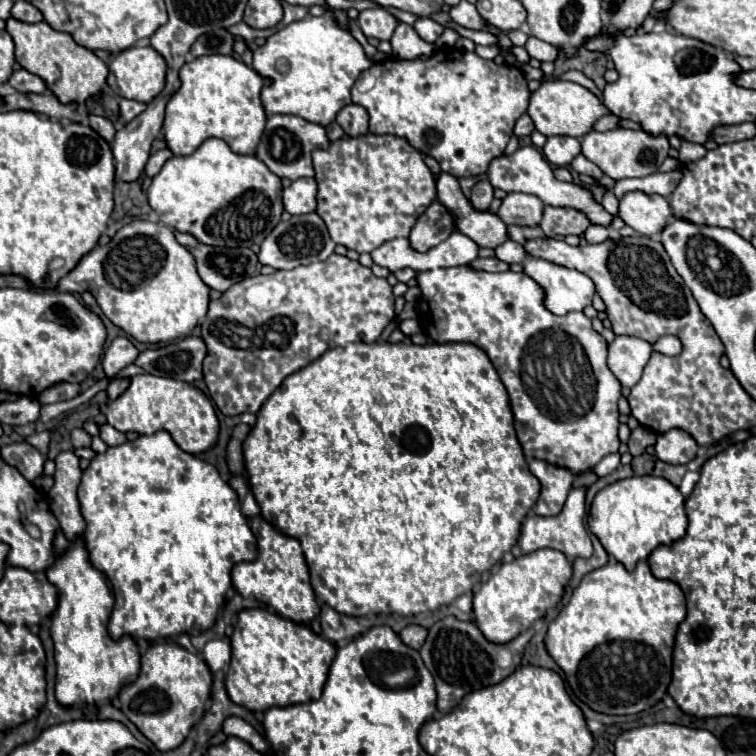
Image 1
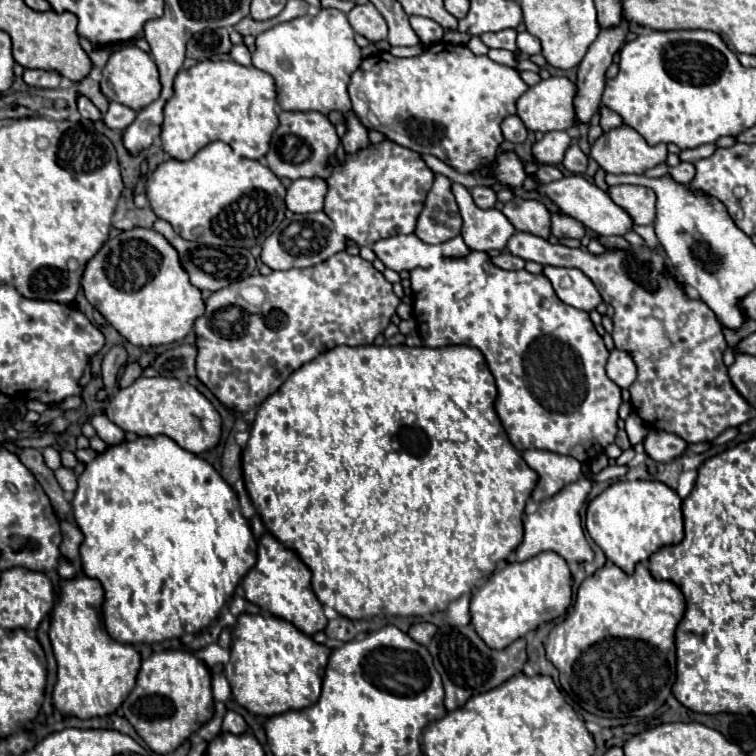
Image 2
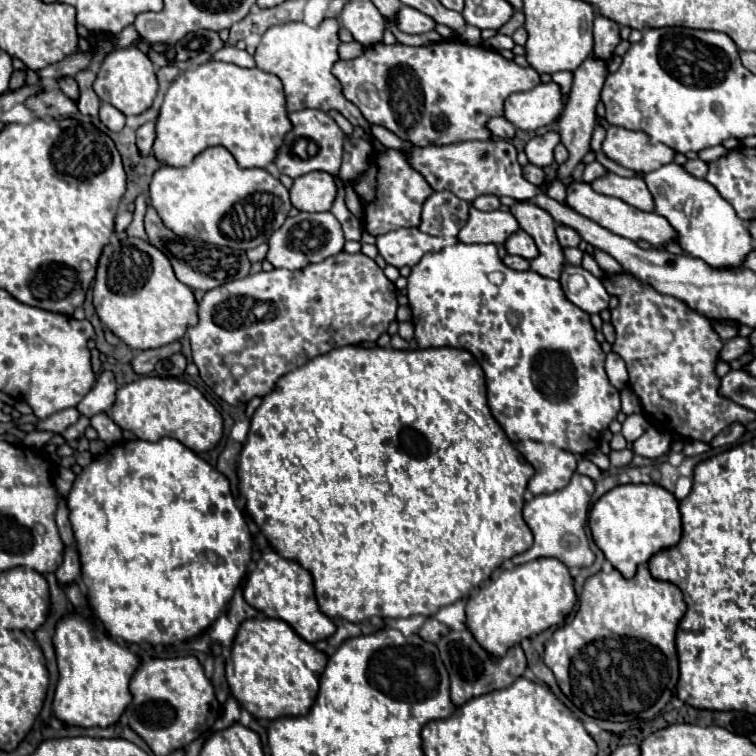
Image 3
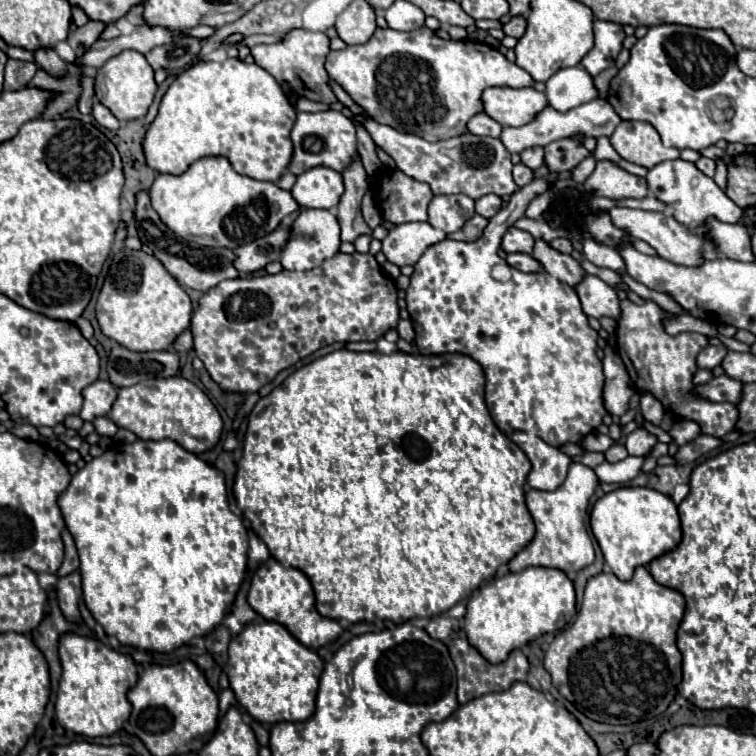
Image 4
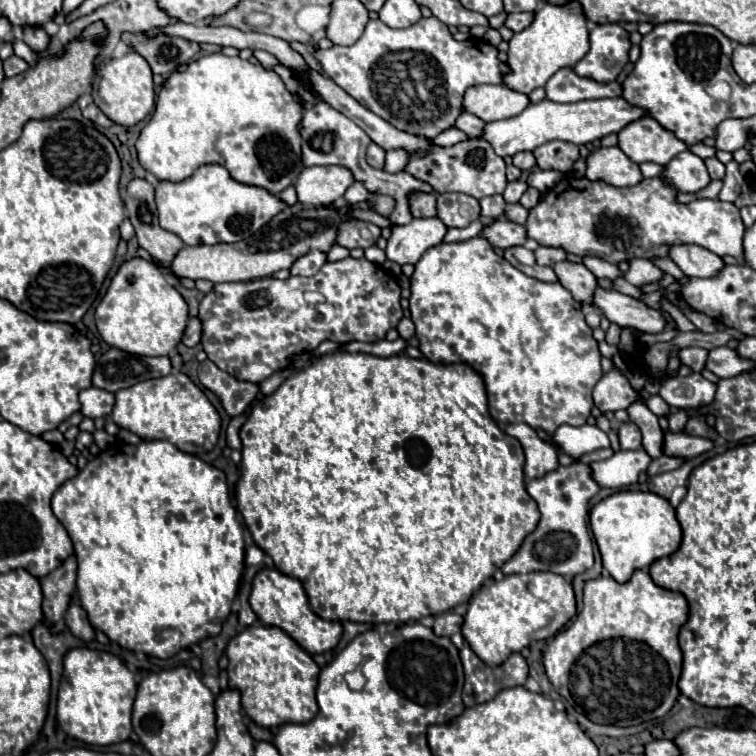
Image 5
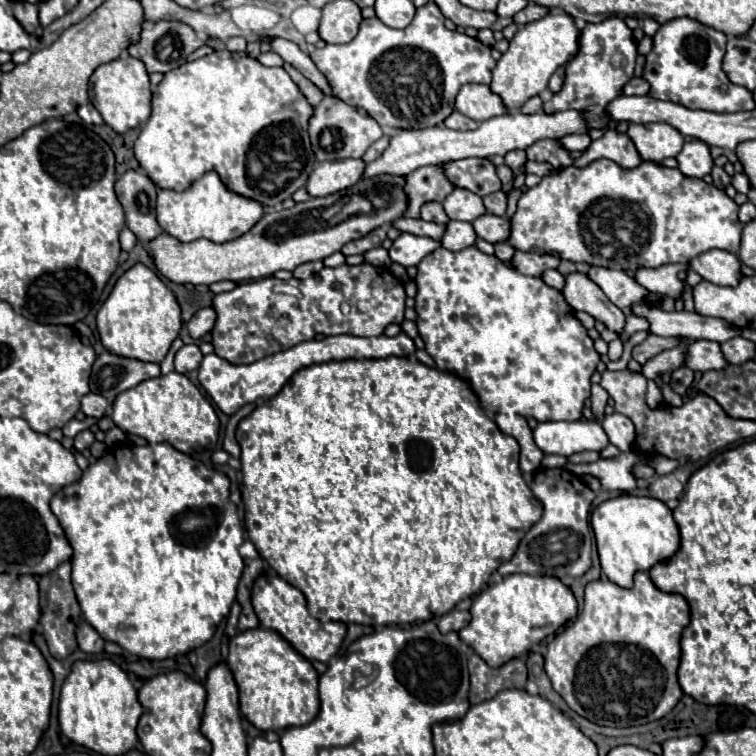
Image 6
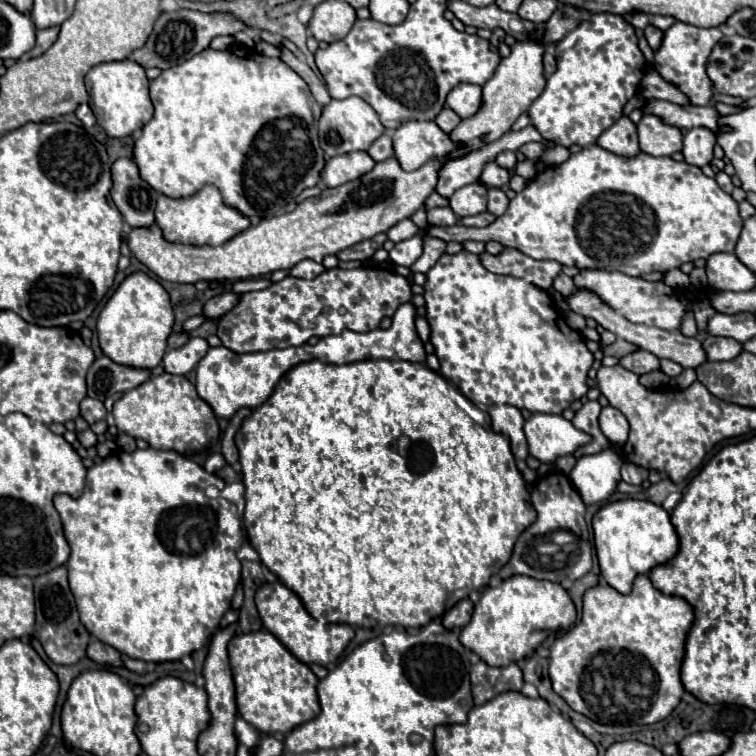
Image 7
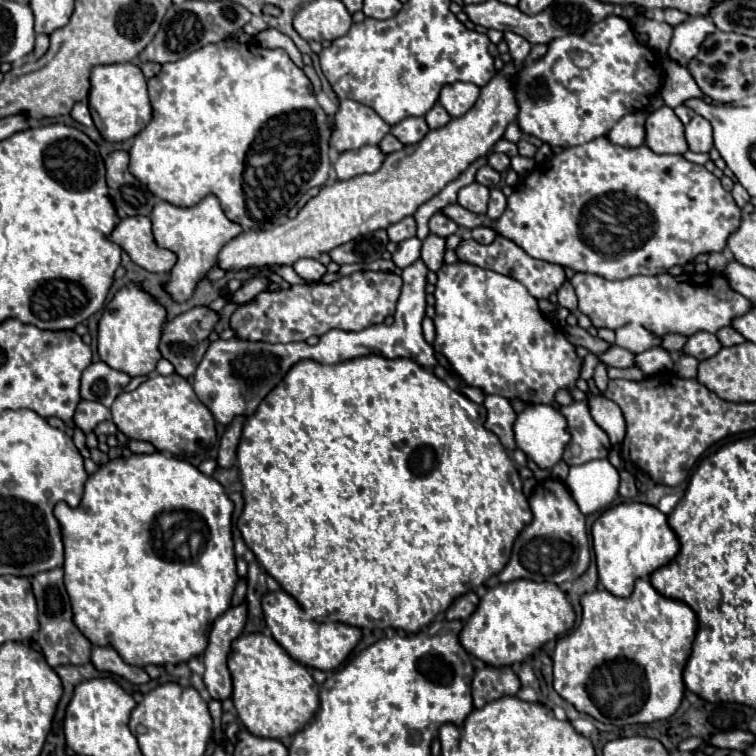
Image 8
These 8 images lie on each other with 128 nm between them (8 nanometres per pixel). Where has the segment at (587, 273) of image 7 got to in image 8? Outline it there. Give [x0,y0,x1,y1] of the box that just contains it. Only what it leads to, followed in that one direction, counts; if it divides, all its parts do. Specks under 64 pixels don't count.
[570,272,752,336]

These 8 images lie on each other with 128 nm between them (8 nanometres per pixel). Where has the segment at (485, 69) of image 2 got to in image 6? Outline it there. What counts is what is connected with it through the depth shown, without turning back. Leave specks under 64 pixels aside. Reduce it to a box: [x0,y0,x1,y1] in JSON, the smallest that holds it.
[310,2,496,130]

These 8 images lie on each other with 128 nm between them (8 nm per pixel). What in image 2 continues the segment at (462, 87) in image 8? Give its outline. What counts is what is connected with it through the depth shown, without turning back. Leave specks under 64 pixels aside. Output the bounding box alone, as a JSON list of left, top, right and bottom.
[516,76,578,134]

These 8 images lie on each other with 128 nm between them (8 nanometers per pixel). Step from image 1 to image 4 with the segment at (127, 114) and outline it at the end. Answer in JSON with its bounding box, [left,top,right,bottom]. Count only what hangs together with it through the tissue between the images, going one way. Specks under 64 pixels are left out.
[94,102,120,130]

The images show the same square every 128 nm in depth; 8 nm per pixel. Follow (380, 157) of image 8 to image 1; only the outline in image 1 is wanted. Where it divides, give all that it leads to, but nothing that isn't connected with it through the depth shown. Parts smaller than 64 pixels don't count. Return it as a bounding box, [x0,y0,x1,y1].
[284,178,316,214]

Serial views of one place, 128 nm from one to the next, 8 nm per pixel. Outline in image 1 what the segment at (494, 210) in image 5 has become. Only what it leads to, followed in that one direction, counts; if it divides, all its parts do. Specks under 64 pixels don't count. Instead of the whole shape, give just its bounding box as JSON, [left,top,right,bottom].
[472,178,494,210]

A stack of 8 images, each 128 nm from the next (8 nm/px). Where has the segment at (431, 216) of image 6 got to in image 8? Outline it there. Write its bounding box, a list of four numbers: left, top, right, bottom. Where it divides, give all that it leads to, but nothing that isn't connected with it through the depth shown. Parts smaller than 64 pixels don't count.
[430,212,458,238]

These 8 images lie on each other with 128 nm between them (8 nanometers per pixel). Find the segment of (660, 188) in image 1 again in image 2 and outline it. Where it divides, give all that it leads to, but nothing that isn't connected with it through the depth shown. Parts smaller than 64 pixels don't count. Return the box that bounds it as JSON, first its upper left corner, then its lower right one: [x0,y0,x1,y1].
[670,162,694,184]

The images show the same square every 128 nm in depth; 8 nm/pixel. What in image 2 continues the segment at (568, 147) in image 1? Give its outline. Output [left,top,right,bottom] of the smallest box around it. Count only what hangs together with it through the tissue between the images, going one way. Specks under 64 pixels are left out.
[534,132,572,164]

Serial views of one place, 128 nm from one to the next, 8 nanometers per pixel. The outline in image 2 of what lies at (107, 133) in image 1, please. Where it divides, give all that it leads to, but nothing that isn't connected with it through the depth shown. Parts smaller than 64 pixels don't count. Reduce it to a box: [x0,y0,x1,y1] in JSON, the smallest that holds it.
[78,96,102,122]

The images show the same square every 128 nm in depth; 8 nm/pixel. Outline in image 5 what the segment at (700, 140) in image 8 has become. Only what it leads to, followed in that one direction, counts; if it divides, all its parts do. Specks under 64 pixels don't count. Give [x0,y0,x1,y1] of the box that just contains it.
[660,152,710,192]

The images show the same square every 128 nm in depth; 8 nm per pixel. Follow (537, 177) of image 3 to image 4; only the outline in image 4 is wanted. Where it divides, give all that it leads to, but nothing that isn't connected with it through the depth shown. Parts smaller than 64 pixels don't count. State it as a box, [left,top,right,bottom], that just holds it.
[512,164,534,186]

